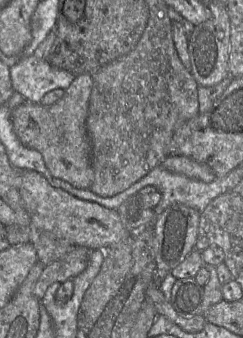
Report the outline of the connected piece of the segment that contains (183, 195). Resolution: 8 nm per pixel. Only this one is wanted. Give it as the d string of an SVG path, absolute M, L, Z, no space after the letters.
M162 165L155 167L143 178L132 184L129 188L112 197L101 197L93 193L90 189L79 189L73 187L68 182L56 177L51 177L50 180L48 180L48 182L53 187L63 189L64 191L70 193L76 198L98 203L108 209L117 209L126 199L136 194L140 189L142 189L145 186L152 185L158 188L162 195L160 202L153 208L156 216L160 215L168 207L176 203L184 204L201 213L213 199L223 194L223 189L221 187L221 179L215 179L210 183L205 183L196 179L186 177L181 174L170 172L164 167L162 167Z

